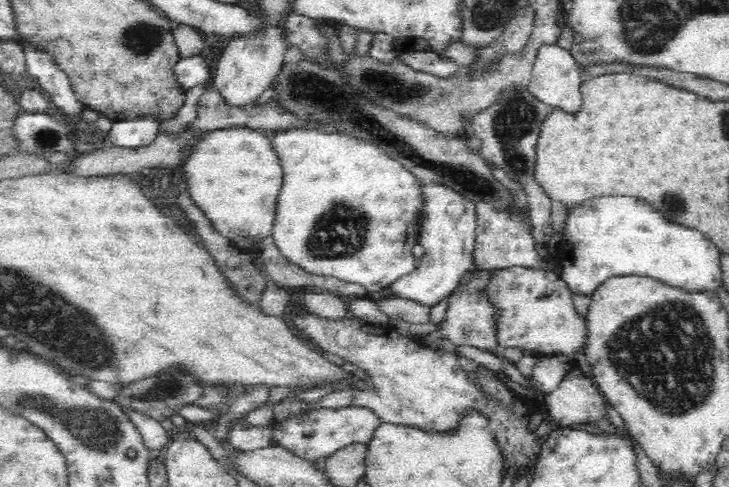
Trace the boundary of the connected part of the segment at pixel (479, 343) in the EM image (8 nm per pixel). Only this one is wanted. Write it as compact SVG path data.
M474 268L470 271L470 278L462 282L446 299L446 316L444 320L438 323L436 331L432 336L436 340L448 341L450 344L459 346L470 346L482 351L490 352L497 358L504 360L502 349L498 344L498 325L501 308L491 303L487 296L487 286L493 279L496 271L502 268Z

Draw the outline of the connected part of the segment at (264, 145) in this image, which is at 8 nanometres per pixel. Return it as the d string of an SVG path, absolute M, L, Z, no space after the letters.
M238 126L209 132L180 167L187 178L192 200L212 220L212 225L219 234L228 238L238 250L249 252L256 240L271 234L278 212L277 202L283 187L284 169L274 149L274 140L270 140L264 130Z

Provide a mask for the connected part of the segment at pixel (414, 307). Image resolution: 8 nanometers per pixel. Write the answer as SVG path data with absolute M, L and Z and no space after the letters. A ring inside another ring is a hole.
M382 297L375 303L378 309L382 313L386 313L388 317L410 322L412 325L426 323L428 322L428 316L430 316L430 307L418 304L418 302L407 298Z

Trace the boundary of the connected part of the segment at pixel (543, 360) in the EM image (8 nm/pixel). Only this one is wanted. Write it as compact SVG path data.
M540 356L538 362L534 365L531 386L537 386L545 395L554 392L566 373L575 367L570 360L564 356Z

